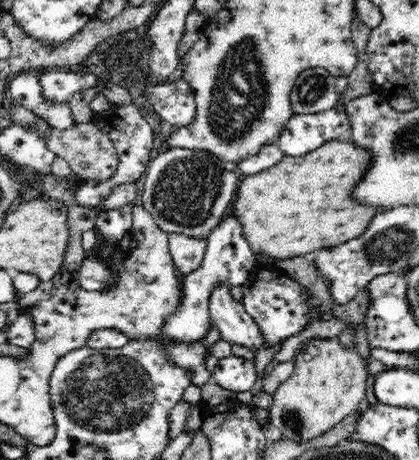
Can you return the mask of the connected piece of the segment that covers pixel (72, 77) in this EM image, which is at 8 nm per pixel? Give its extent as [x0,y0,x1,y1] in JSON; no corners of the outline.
[38,69,98,102]

